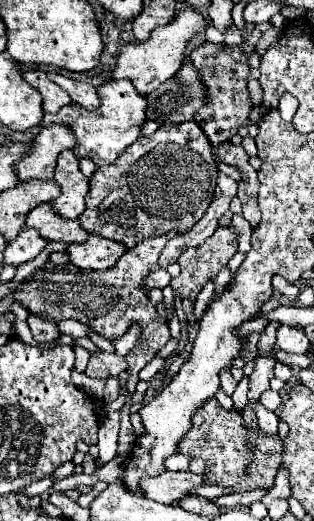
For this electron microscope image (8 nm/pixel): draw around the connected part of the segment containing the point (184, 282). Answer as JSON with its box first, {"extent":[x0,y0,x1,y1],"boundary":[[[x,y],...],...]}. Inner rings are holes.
{"extent":[171,226,239,300],"boundary":[[[219,226],[201,246],[185,250],[179,258],[181,274],[171,278],[171,288],[175,288],[181,298],[195,300],[201,288],[235,256],[237,238],[239,234],[235,228]]]}

